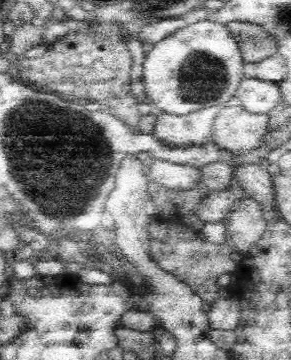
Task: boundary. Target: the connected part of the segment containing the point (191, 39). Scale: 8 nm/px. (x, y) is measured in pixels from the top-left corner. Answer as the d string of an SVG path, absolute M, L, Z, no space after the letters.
M213 20L189 24L157 42L144 57L143 85L147 102L153 103L155 112L161 111L171 115L187 115L213 105L225 106L236 101L237 89L244 78L244 65L240 47L229 32L228 26Z

